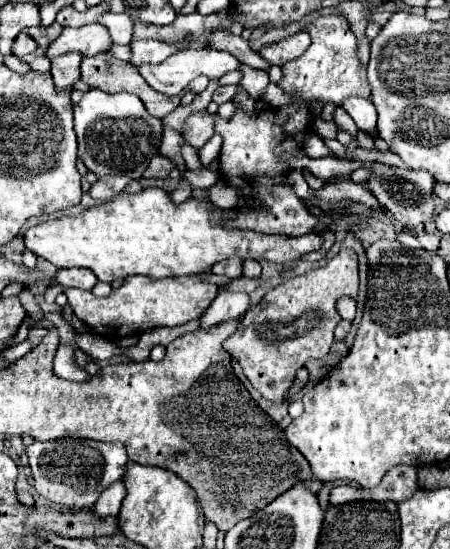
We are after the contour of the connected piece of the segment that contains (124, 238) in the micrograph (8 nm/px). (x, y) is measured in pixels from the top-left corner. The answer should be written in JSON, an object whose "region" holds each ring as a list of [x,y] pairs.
{"region":[[[148,188],[138,194],[120,192],[110,202],[88,208],[78,216],[44,220],[28,228],[24,244],[36,256],[58,268],[88,268],[100,282],[114,282],[134,274],[150,278],[200,274],[234,254],[244,260],[266,258],[280,266],[288,266],[306,252],[318,250],[324,242],[316,232],[294,238],[250,230],[226,230],[216,224],[212,210],[214,204],[194,198],[184,204],[174,204],[162,188]]]}

